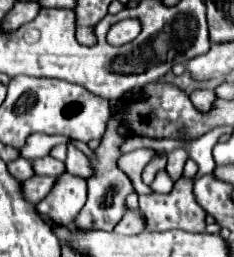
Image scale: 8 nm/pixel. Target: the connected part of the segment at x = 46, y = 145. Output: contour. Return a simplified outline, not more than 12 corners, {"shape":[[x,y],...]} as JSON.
{"shape":[[32,134],[20,158],[36,160],[46,156],[56,144],[68,142],[60,136]]}

